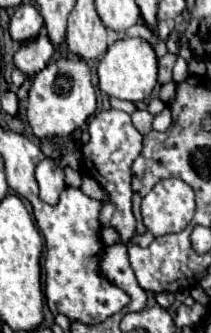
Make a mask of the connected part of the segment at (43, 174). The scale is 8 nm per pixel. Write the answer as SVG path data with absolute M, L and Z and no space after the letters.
M42 160L36 166L36 182L40 182L40 200L56 204L60 192L66 188L64 172L56 166L56 160Z

